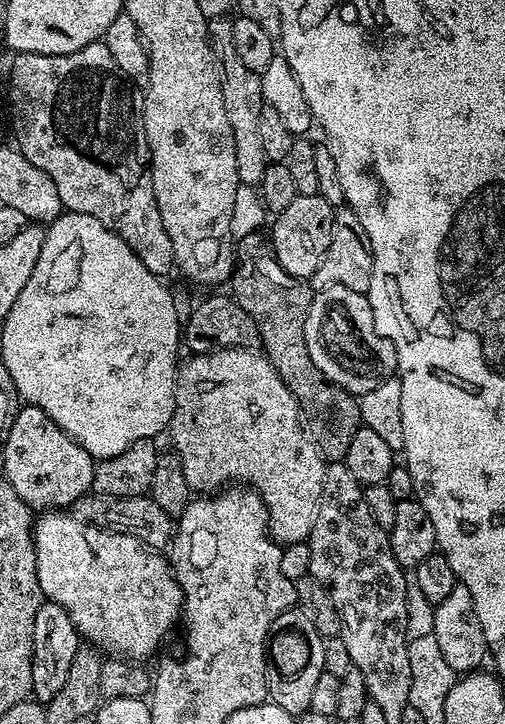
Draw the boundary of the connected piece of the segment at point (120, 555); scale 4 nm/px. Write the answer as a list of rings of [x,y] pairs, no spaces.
[[[48,510],[41,516],[44,517],[35,521],[32,534],[41,597],[49,604],[62,606],[85,641],[116,658],[147,661],[147,656],[159,650],[164,635],[175,624],[177,627],[182,616],[184,595],[171,563],[165,557],[163,560],[159,551],[149,548],[139,535],[87,524],[64,510]]]

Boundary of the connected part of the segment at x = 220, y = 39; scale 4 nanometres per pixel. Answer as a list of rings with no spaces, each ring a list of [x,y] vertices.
[[[214,16],[208,20],[208,41],[218,65],[226,118],[230,121],[230,130],[234,134],[234,162],[238,162],[238,178],[241,184],[259,186],[270,163],[266,158],[266,150],[262,150],[262,141],[258,135],[258,117],[266,106],[262,98],[260,73],[249,70],[238,58],[238,53],[234,50],[234,26],[228,16]]]

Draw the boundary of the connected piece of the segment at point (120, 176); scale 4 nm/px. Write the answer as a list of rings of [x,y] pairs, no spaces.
[[[102,42],[82,46],[82,50],[74,50],[70,54],[30,54],[29,52],[17,52],[11,57],[12,69],[8,72],[8,104],[12,107],[12,128],[16,131],[15,143],[18,150],[38,170],[46,170],[50,174],[50,182],[54,182],[54,187],[58,189],[58,198],[64,204],[69,212],[78,214],[90,214],[90,218],[98,218],[102,226],[109,228],[138,258],[142,258],[142,266],[150,270],[150,274],[161,278],[167,277],[168,271],[176,268],[176,259],[174,258],[174,242],[170,242],[170,234],[166,234],[166,226],[162,226],[162,214],[158,214],[158,202],[154,198],[154,186],[152,185],[152,169],[150,167],[150,157],[148,154],[148,139],[144,129],[144,98],[138,91],[137,85],[129,81],[124,73],[118,70],[114,58],[110,58],[110,50]]]

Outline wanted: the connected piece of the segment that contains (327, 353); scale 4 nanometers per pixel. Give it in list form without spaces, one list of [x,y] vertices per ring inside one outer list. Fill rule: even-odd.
[[[346,286],[321,288],[313,295],[306,318],[306,346],[310,350],[310,358],[314,358],[314,366],[322,370],[327,380],[353,394],[374,390],[374,386],[378,386],[387,376],[396,372],[396,348],[374,326],[374,314],[367,295],[346,290]]]

